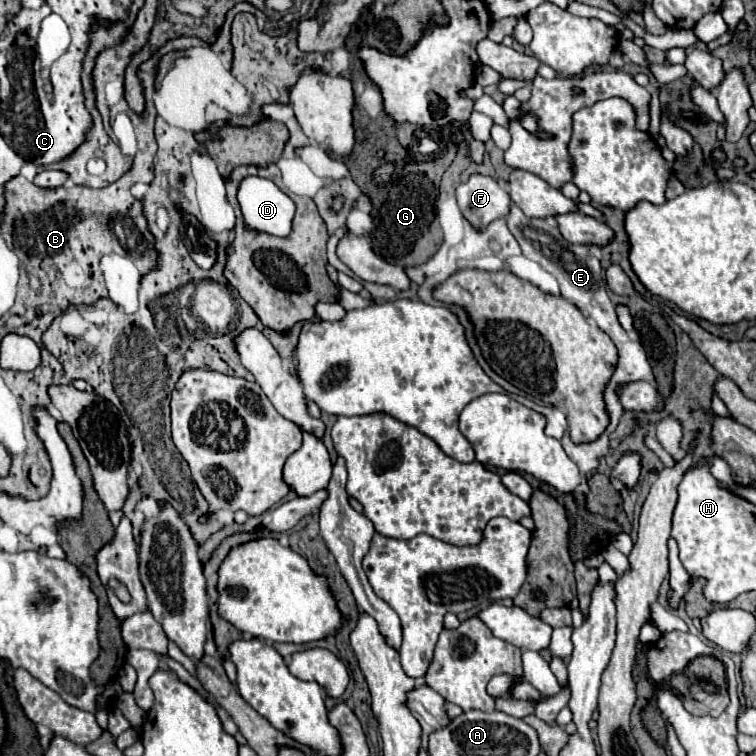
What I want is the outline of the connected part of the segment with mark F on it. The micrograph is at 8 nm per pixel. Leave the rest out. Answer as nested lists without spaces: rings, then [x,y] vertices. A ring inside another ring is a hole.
[[[472,175],[466,183],[458,185],[456,199],[464,219],[478,231],[510,213],[506,189],[502,181],[494,181],[492,177]]]

